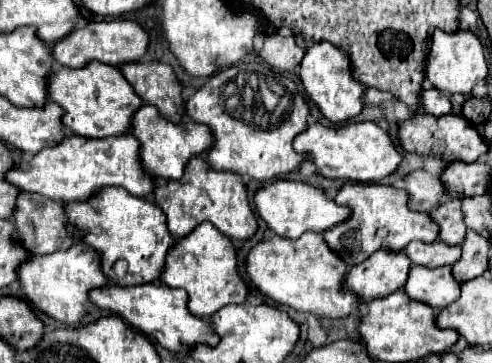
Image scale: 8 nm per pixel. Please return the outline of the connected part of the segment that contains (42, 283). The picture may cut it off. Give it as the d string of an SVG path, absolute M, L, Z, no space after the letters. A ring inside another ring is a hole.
M72 244L68 250L58 250L56 254L30 256L16 268L20 288L26 300L44 312L46 316L62 324L78 324L84 316L84 302L88 300L88 290L108 284L108 278L100 270L98 254L86 244Z

